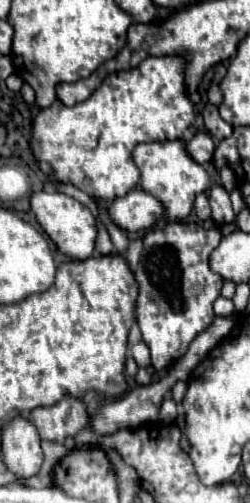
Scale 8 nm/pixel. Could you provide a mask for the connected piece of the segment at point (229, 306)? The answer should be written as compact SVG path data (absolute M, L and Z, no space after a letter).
M219 296L219 298L215 300L215 304L213 304L213 310L215 310L217 316L231 316L231 314L233 314L233 302L231 302L229 298Z

